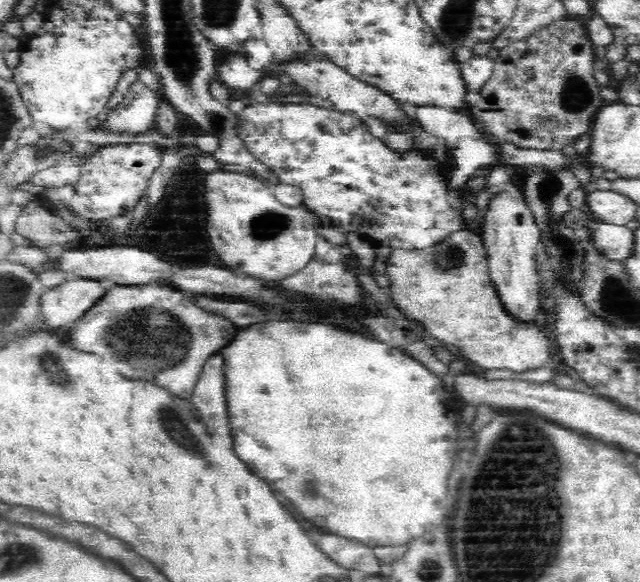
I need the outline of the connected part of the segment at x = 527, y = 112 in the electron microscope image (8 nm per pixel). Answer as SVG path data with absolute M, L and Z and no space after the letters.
M558 19L541 25L499 49L492 76L482 88L470 92L467 98L470 110L462 112L470 112L472 122L476 120L475 127L478 130L488 130L486 135L498 138L501 144L511 144L528 151L564 152L568 146L576 146L580 136L590 134L596 116L608 105L600 96L602 86L596 86L598 82L594 73L598 59L594 51L595 44L588 37L588 29L578 20Z

